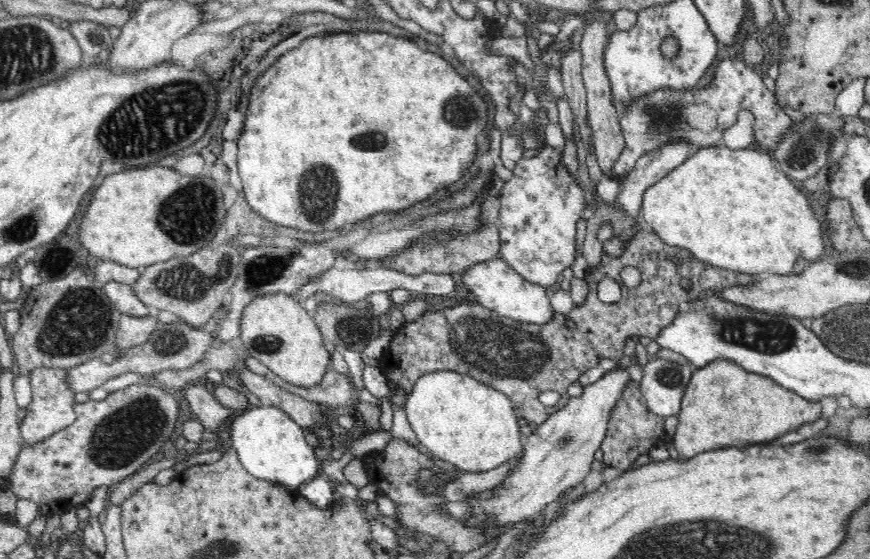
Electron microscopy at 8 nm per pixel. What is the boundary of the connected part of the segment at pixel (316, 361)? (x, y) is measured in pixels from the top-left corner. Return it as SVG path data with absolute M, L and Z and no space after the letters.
M268 294L250 302L242 310L240 346L246 348L252 358L258 358L272 372L276 372L282 380L298 388L314 388L322 384L326 372L334 368L332 354L326 348L328 344L318 328L318 322L304 310L296 296Z

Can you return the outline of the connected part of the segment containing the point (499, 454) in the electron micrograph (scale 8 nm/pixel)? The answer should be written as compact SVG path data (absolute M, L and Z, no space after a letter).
M438 370L430 374L422 374L414 382L414 394L406 402L408 420L418 436L418 440L424 444L426 450L436 454L440 460L448 464L448 468L458 468L464 472L490 472L494 468L500 468L508 464L510 460L518 460L524 452L522 444L522 432L520 432L520 416L514 412L512 400L508 400L506 394L480 384L478 380L452 372L452 370Z

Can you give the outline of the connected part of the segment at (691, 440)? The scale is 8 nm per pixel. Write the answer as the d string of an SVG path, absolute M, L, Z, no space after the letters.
M714 360L704 368L694 370L684 394L676 434L670 444L674 444L686 460L718 448L770 444L780 440L780 436L802 428L804 424L818 422L822 416L820 402L808 402L796 392L776 384L772 378L752 374L746 368L726 360Z

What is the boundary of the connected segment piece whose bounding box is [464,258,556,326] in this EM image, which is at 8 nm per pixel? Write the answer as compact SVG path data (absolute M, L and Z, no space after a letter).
M502 258L478 262L464 272L468 272L464 276L464 282L480 298L482 306L486 306L492 312L502 314L504 320L508 318L508 320L516 320L516 322L528 322L530 326L546 326L554 320L556 310L552 308L552 294L548 290L524 280Z

